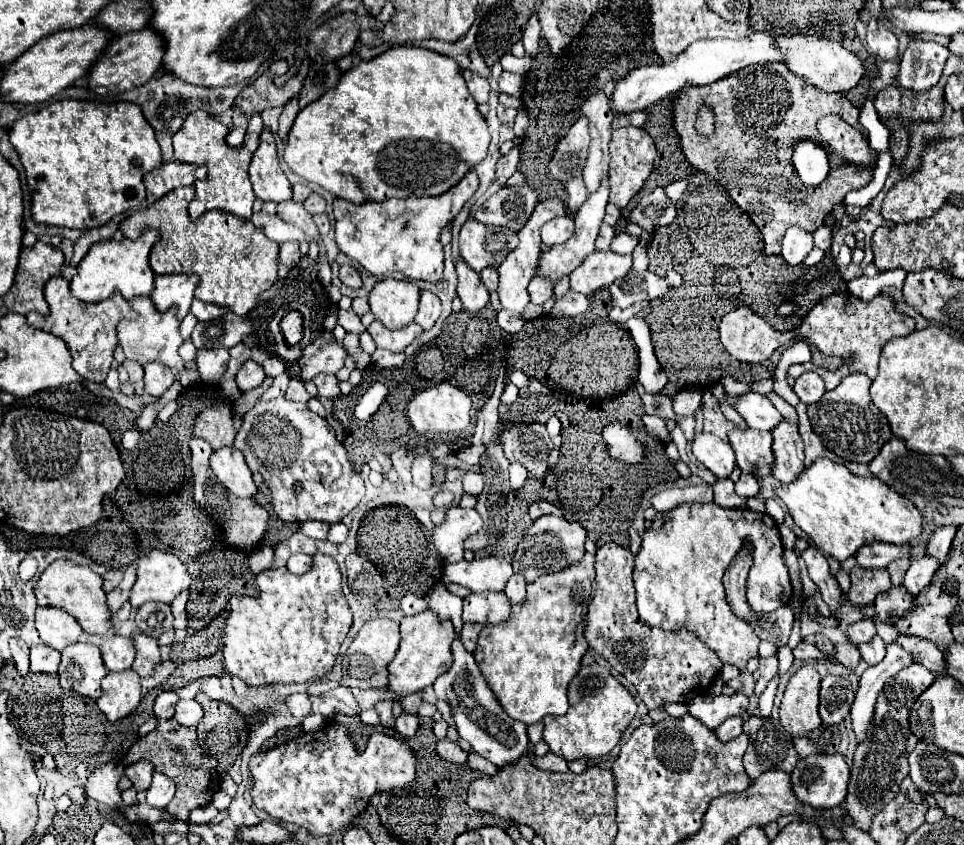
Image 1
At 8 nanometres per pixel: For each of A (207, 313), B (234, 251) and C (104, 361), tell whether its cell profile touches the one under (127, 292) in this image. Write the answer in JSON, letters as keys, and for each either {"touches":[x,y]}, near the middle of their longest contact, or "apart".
{"A":"apart","B":{"touches":[151,247]},"C":{"touches":[98,300]}}

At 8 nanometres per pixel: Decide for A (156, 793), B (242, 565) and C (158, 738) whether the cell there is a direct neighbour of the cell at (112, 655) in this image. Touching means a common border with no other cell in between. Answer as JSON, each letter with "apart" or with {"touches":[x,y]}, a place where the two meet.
{"A":"apart","B":"apart","C":"apart"}

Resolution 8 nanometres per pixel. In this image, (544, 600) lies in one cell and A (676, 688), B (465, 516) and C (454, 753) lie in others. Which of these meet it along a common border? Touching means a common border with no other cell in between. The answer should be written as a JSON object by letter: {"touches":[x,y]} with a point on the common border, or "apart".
{"A":{"touches":[588,603]},"B":"apart","C":"apart"}

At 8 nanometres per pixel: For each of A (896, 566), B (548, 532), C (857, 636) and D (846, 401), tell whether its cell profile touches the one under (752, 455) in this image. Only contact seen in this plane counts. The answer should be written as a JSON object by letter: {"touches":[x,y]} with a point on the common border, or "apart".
{"A":"apart","B":"apart","C":"apart","D":"apart"}

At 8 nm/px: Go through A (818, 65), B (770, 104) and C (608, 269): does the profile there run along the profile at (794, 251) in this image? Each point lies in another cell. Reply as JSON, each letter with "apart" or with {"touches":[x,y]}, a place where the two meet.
{"A":"apart","B":{"touches":[787,229]},"C":"apart"}

